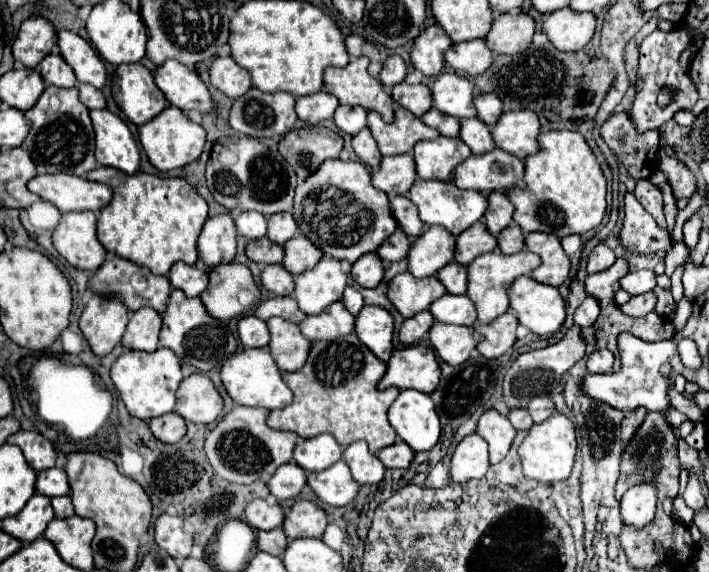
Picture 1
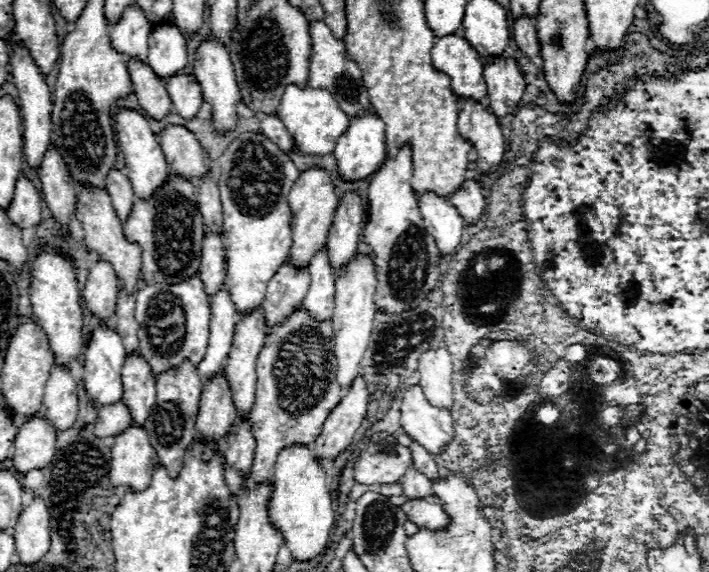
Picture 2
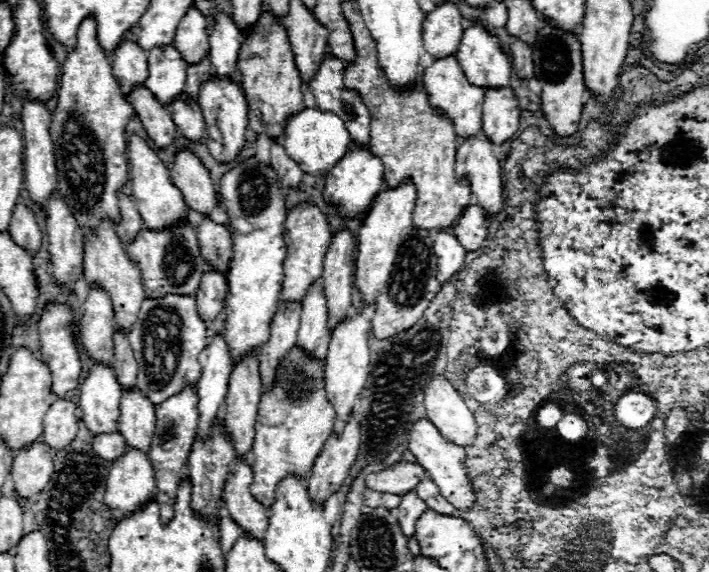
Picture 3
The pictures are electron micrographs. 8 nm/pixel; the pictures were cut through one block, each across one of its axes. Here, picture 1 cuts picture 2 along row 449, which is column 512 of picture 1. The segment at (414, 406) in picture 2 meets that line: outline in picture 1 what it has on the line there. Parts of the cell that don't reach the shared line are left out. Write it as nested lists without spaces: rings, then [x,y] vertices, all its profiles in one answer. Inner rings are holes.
[[[490,408],[480,416],[478,430],[476,430],[490,446],[490,462],[498,464],[500,460],[506,458],[510,444],[516,436],[516,428],[508,420],[508,416],[500,414],[498,410]]]

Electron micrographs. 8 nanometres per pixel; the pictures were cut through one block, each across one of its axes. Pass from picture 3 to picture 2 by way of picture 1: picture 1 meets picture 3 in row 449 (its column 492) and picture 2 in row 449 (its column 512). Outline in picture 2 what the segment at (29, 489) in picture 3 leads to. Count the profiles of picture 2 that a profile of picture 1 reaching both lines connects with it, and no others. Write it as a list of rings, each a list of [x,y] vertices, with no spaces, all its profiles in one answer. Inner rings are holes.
[[[36,414],[26,418],[18,426],[18,436],[14,444],[14,468],[22,474],[44,468],[52,456],[54,456],[54,444],[56,444],[56,430],[44,414]]]

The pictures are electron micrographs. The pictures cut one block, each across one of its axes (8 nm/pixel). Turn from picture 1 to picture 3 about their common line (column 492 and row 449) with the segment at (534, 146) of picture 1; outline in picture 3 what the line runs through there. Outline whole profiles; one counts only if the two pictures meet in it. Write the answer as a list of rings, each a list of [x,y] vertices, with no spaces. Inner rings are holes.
[[[128,448],[124,456],[116,458],[110,466],[104,502],[110,508],[120,508],[124,514],[130,514],[140,510],[142,504],[148,504],[154,494],[156,494],[156,480],[154,480],[154,468],[152,468],[150,456],[138,448]]]

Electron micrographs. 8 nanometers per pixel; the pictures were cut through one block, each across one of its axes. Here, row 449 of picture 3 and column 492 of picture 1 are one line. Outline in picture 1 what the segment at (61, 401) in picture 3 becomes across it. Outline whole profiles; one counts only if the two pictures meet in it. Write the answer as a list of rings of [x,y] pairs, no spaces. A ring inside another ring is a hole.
[[[478,38],[470,42],[452,44],[452,48],[446,50],[444,58],[454,70],[462,70],[468,76],[478,76],[486,72],[486,68],[490,68],[494,54],[490,52],[490,48],[486,48],[486,40]]]

